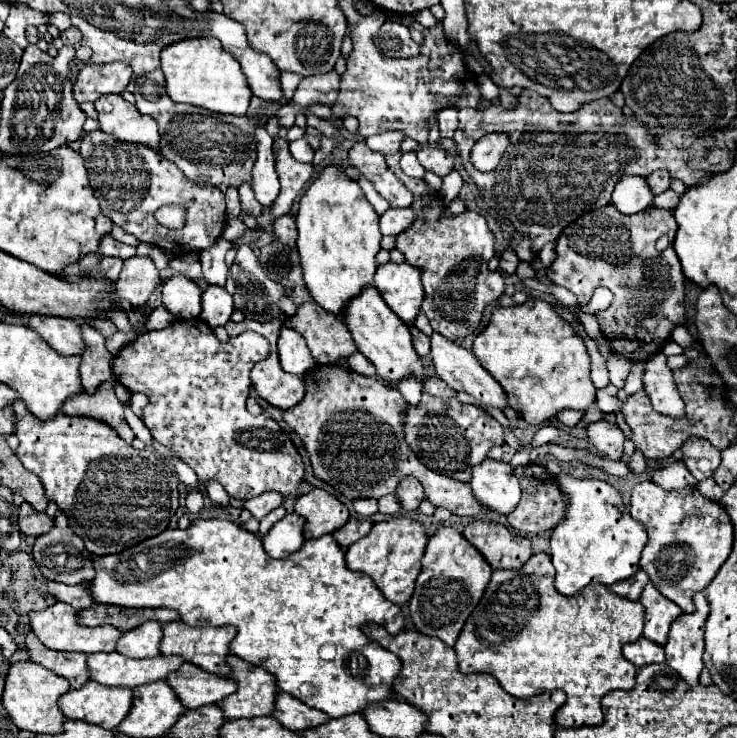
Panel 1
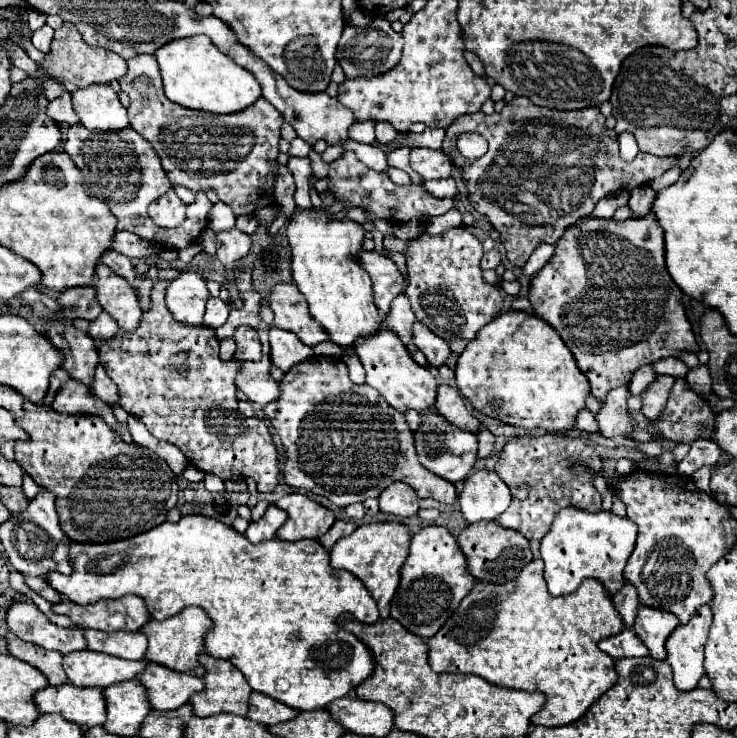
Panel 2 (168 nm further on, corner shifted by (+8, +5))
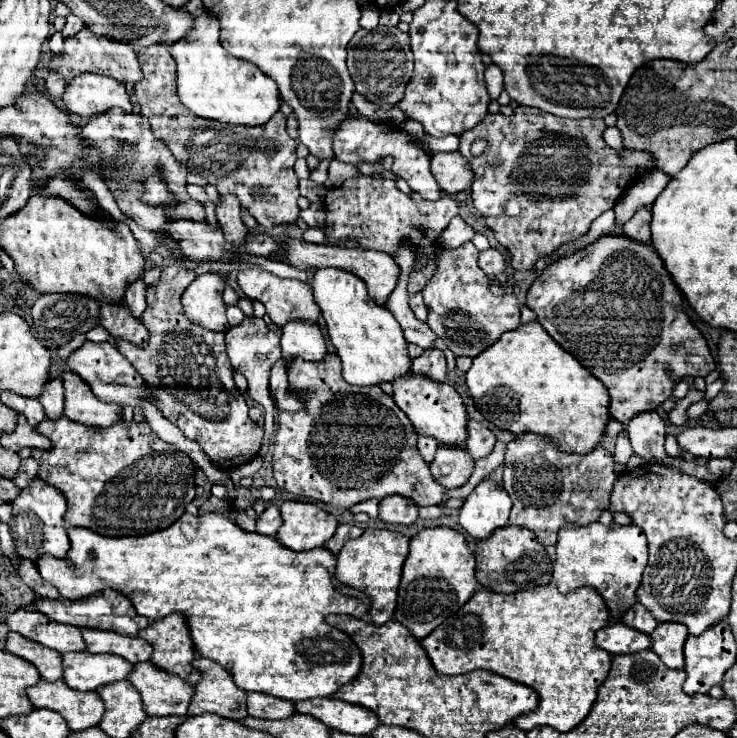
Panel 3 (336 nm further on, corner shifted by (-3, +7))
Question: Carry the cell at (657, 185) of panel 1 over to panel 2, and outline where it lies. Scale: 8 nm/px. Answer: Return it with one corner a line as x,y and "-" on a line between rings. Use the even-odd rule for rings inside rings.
638,186
636,190
632,190
630,200
628,200
628,208
632,210
632,218
644,218
650,212
654,196
656,196
656,192
648,186

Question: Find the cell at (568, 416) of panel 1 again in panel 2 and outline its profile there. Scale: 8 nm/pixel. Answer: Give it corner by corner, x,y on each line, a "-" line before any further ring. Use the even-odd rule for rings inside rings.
586,410
578,416
578,424
576,424
576,428
578,428
578,430
592,432
592,434
598,434
596,418
594,418
594,416
590,416
590,412
586,412

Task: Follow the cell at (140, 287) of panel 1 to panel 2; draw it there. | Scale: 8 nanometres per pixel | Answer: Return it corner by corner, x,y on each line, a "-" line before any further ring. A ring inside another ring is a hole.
100,264
96,270
94,288
96,288
96,300
100,302
102,310
116,320
120,330
134,332
142,316
134,288
104,264

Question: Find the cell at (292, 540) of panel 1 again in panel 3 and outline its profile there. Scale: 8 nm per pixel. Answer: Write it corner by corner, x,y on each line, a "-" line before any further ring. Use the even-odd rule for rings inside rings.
269,504
269,506
265,508
265,512
263,512
261,516
257,516
257,534
275,536
277,530
281,528
281,524
283,524
283,518
281,518
279,506

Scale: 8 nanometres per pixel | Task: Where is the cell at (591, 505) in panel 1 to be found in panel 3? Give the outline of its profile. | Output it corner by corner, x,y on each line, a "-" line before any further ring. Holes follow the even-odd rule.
593,522
587,526
567,524
557,536
557,560
553,566
553,580
561,594
577,590
581,586
593,586
609,606
611,618
619,616
635,604
637,588
641,584
641,574
647,564
647,538
639,526
621,526
611,522
609,526

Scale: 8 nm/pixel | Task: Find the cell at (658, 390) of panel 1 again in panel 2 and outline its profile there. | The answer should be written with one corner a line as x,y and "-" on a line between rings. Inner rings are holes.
658,376
656,382
652,382
648,386
648,392
644,394
644,406
642,406
642,414
648,420
656,420
660,418
660,414
664,414
664,406
668,402
668,394
674,386
674,378
672,376

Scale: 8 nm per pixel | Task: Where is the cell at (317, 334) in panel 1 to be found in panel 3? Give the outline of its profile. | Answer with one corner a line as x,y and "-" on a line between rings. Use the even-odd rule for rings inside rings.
245,268
237,274
237,284
243,290
243,294
249,300
259,300
265,304
269,318
277,324
283,326
291,320
309,320
309,322
317,322
319,320
319,306
315,304
313,296
311,296
311,286
309,282
301,282
301,280
287,280
287,278
279,278
271,272
265,272
261,268

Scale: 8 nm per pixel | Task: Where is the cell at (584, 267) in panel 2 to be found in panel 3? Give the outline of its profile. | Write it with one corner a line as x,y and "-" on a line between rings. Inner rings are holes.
607,234
607,236
601,236
595,244
587,246
585,250
571,254
571,256
563,256
559,258
555,264
549,264
539,276
537,280
531,284
529,292
527,292
527,306
537,314
537,322
549,332
549,336
553,336
553,340
557,340
557,344
561,344
567,352
571,352
595,378
599,378
605,388
609,390
609,396
611,396
611,404
609,404
609,414
619,420
621,424
627,424
627,420
631,420
631,416
639,414
639,412
647,412
647,410
655,410
663,400
669,398
671,390
673,390
673,384
675,380
683,378
683,376
707,376
709,372
715,370
715,360
709,352
709,346
705,342
705,338
701,336
701,332
695,328
695,324
689,320
689,316
685,314
683,310
683,294
681,290
677,288
677,284
673,282
671,274
667,272
661,256
657,254
655,246
651,242
637,242
625,234
621,236
613,236
613,234
-
679,314
679,328
669,328
673,324
673,320
677,318

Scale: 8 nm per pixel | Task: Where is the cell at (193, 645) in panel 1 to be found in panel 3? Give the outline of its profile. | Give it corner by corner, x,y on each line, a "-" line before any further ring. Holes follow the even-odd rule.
175,612
157,622
151,622
139,636
153,644
151,662
167,672
179,674
183,680
197,684
201,672
191,666
195,658
195,646
189,632
189,622
183,614

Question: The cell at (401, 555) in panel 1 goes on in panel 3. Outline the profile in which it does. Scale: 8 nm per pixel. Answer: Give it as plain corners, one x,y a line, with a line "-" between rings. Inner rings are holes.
367,528
359,538
347,540
341,552
337,554
337,570
335,576
339,582
359,588
371,596
371,622
385,624
393,618
397,588
401,582
401,568
409,554
409,538
401,532
387,528

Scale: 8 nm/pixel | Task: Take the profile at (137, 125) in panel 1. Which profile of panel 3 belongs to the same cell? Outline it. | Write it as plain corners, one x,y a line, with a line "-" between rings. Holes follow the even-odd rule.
101,74
77,76
71,80
65,88
63,104
69,112
85,118
93,118
111,108
121,108
123,112
131,112
133,108
125,86

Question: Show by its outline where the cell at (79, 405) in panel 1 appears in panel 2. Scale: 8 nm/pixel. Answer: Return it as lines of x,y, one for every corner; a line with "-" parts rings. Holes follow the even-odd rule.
68,380
64,382
64,386
60,386
52,408
60,414
92,414
92,416
100,416
104,418
104,422
114,428
116,426
116,418
112,414
112,408
102,402
100,398
96,398
86,386
82,386
76,380

